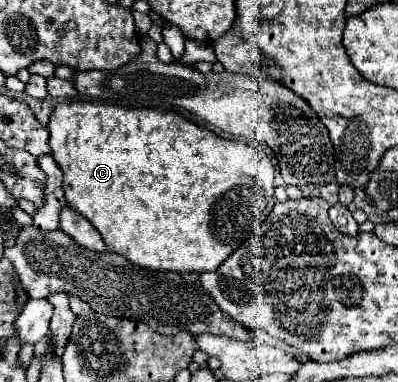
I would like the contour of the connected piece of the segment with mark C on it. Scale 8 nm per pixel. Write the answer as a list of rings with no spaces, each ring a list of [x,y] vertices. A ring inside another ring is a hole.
[[[71,101],[71,103],[59,103],[55,105],[51,117],[49,117],[49,147],[55,163],[63,171],[63,191],[67,205],[81,213],[103,237],[107,247],[115,253],[123,253],[129,261],[135,261],[135,265],[143,265],[147,269],[163,269],[163,271],[177,271],[177,273],[205,273],[215,271],[249,235],[253,235],[249,229],[253,223],[263,223],[267,215],[271,213],[275,199],[273,199],[273,179],[275,179],[275,165],[271,163],[265,149],[247,145],[243,141],[231,141],[217,137],[213,131],[199,127],[185,117],[177,115],[175,111],[163,111],[163,109],[145,109],[145,107],[123,107],[123,105],[105,105],[105,103],[89,103],[89,101]]]

